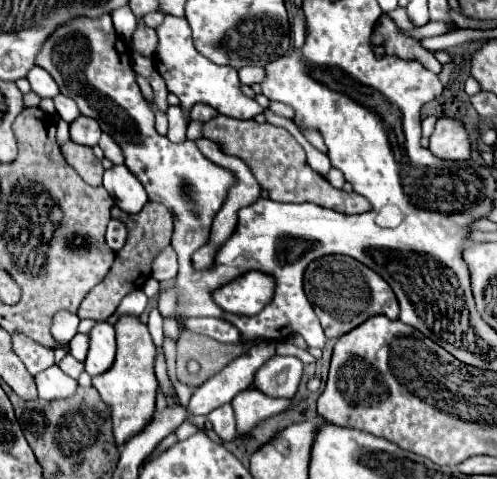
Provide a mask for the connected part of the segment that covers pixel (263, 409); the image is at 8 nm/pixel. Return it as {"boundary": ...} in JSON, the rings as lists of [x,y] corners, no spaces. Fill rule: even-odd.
{"boundary":[[[247,389],[241,391],[241,395],[231,401],[231,405],[237,419],[237,431],[245,433],[263,419],[285,411],[291,405],[291,399],[271,399],[257,389]]]}

